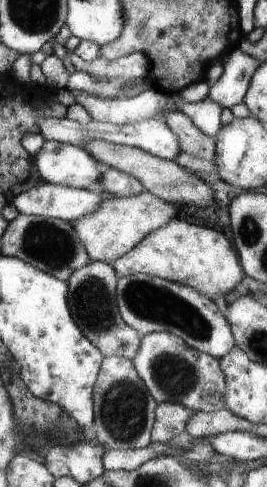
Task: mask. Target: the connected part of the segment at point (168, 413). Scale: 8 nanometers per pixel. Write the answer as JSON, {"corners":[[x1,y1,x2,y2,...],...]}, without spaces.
{"corners":[[164,402,156,409,156,422,152,442,169,443,172,438,186,430,187,421,196,413,185,405]]}

